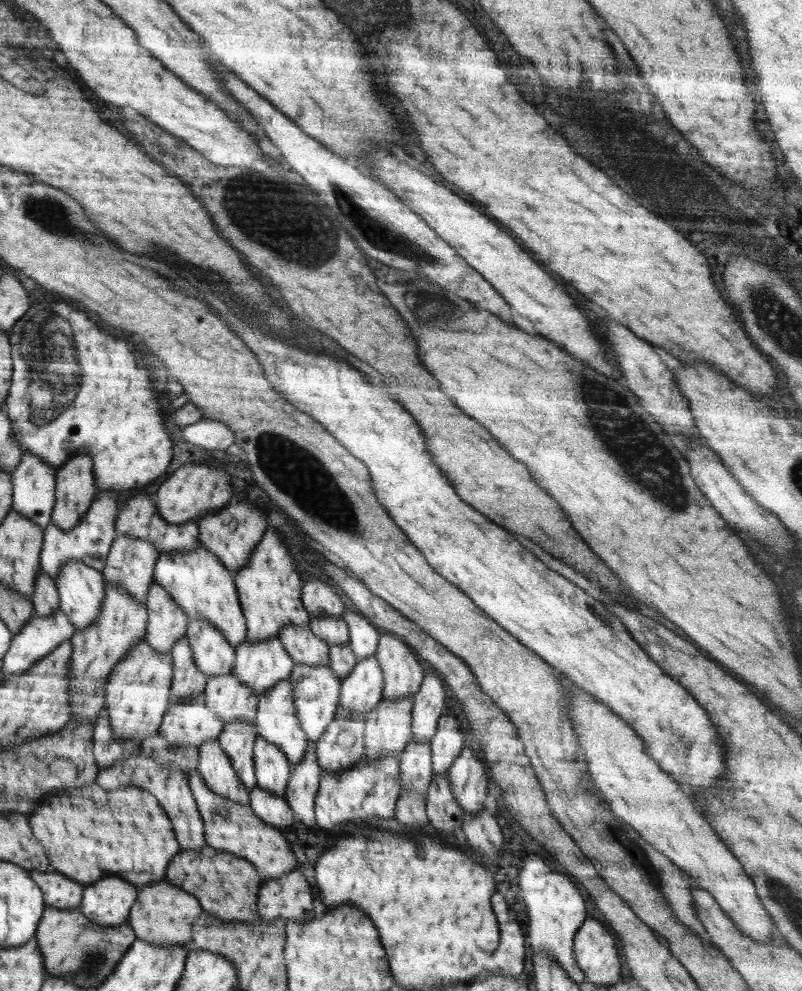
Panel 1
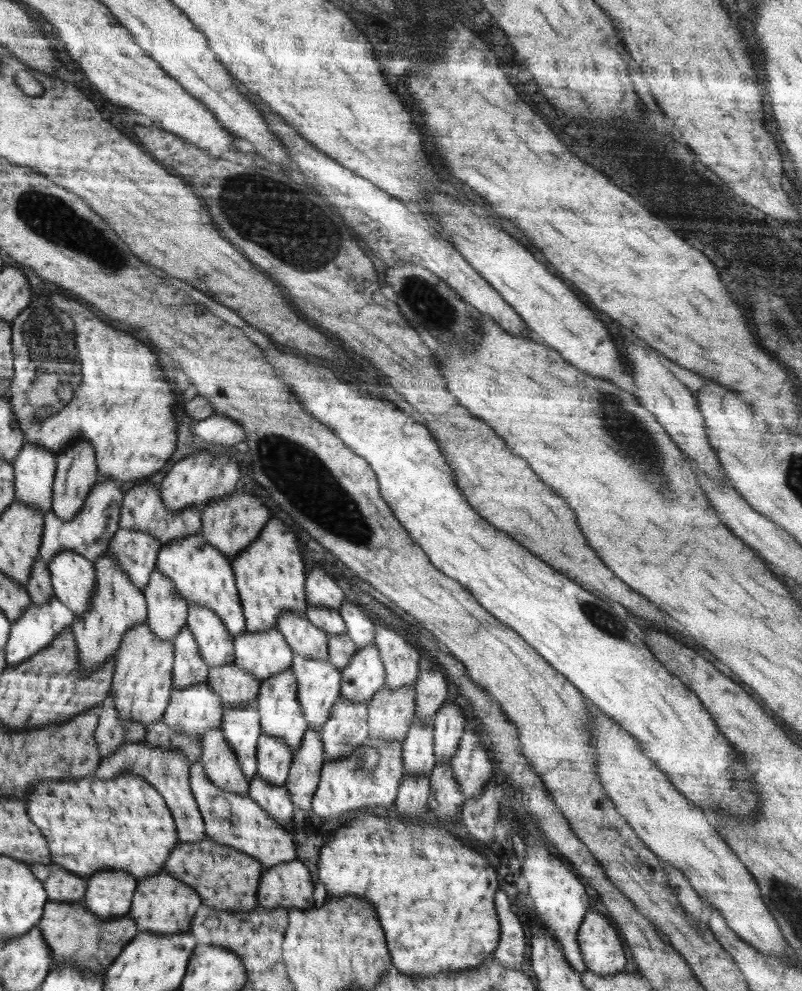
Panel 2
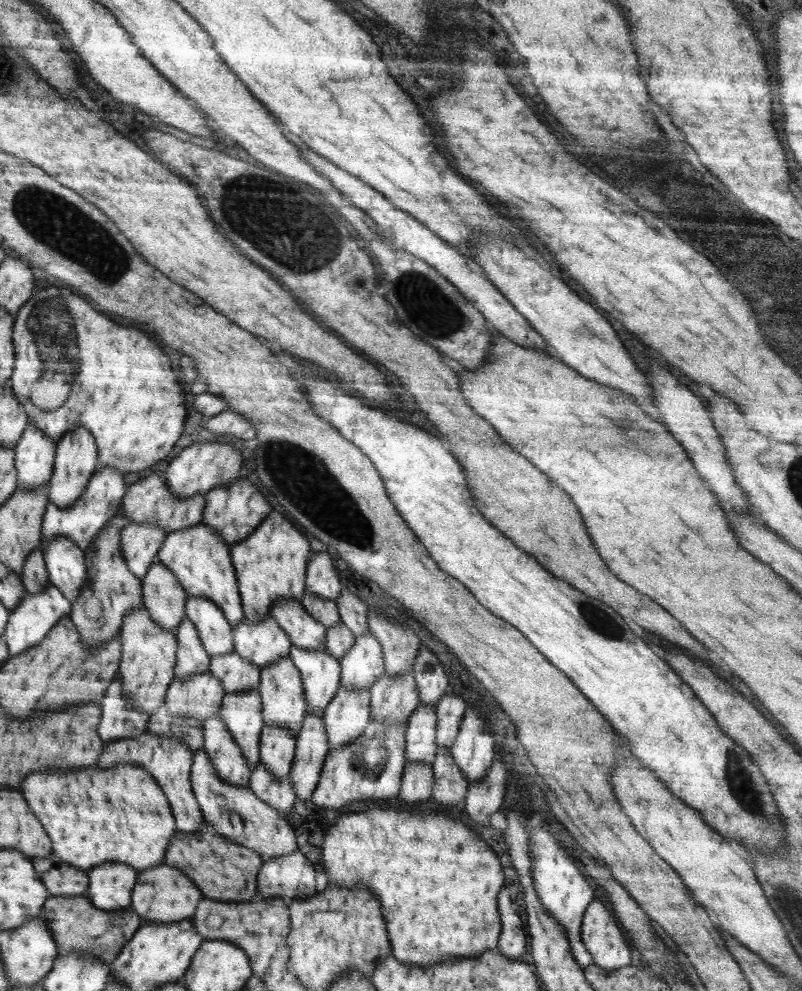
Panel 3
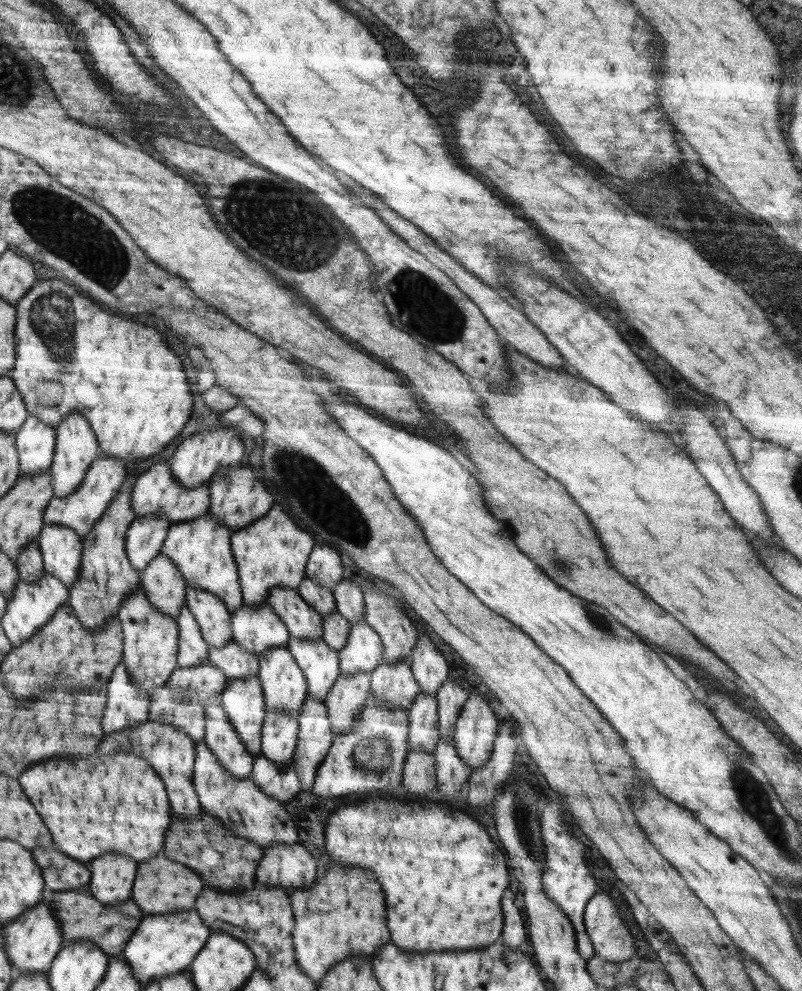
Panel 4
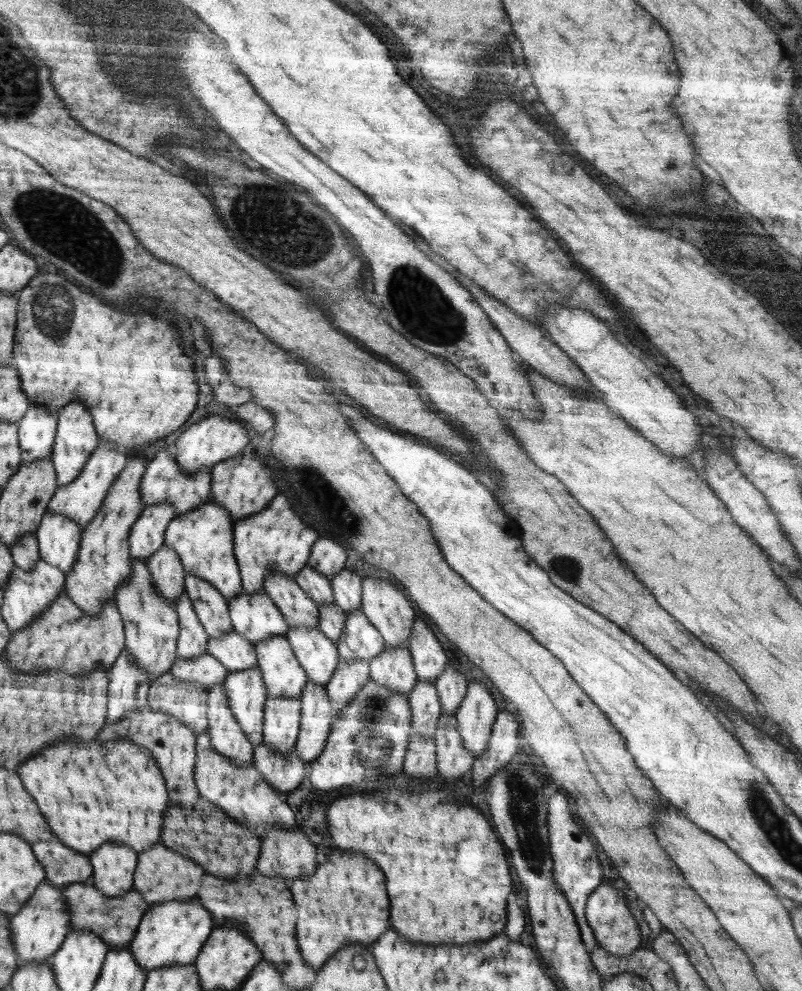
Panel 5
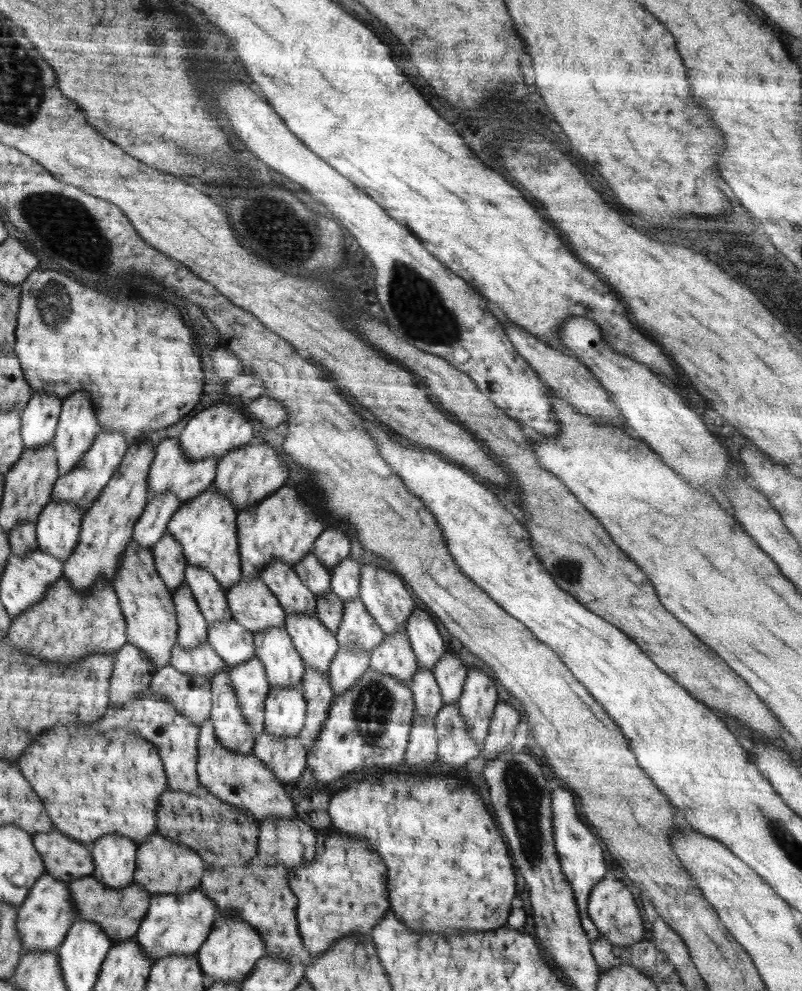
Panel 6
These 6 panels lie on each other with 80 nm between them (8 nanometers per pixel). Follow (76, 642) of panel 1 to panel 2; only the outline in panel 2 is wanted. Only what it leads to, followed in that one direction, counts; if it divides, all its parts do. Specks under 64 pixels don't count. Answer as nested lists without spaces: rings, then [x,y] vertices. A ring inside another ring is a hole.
[[[108,550],[96,559],[95,594],[91,598],[91,607],[86,614],[75,618],[71,631],[75,636],[80,652],[80,662],[85,671],[101,667],[122,646],[126,632],[132,627],[147,620],[147,601],[144,592],[140,590],[131,578],[117,565],[113,552]]]

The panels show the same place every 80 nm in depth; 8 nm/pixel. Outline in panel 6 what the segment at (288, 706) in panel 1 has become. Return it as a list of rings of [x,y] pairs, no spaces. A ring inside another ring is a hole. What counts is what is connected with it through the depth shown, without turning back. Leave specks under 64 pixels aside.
[[[284,627],[257,632],[254,643],[255,656],[263,662],[272,687],[291,687],[302,683],[306,664]]]

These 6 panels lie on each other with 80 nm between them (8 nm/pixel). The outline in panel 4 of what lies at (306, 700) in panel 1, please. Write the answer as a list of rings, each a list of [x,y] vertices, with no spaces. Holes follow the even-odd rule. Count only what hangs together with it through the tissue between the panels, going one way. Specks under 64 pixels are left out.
[[[291,637],[286,647],[304,673],[308,694],[324,701],[342,674],[339,652],[325,643],[323,638],[312,640]]]

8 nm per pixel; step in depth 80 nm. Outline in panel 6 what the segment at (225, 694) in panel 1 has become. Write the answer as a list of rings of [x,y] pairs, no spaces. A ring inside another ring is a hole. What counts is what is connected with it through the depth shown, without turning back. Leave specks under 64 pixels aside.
[[[236,619],[209,624],[207,641],[230,668],[255,656],[254,634]]]

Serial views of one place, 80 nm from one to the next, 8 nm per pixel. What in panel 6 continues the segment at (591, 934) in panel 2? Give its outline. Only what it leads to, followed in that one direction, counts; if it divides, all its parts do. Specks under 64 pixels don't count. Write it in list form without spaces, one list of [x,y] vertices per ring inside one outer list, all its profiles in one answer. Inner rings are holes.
[[[607,873],[590,891],[587,904],[588,914],[601,934],[600,937],[608,940],[610,946],[624,948],[643,940],[644,923],[642,923],[637,902],[638,900],[632,896],[630,890],[611,873]]]

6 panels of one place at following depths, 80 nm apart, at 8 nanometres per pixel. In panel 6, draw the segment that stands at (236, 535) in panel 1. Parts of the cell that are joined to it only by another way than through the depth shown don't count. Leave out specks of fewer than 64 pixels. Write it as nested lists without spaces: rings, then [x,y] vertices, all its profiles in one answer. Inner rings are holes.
[[[256,438],[247,445],[233,448],[220,457],[214,486],[217,491],[228,495],[236,508],[242,510],[278,491],[278,486],[284,484],[286,476],[288,476],[288,466],[280,456],[280,452],[268,443],[263,443],[262,438]]]

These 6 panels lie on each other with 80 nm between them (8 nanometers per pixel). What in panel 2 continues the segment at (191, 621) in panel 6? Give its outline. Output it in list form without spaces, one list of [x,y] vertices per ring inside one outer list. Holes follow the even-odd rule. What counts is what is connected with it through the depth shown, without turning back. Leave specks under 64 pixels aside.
[[[184,627],[172,642],[175,648],[174,690],[206,683],[210,668],[200,654],[192,631]]]

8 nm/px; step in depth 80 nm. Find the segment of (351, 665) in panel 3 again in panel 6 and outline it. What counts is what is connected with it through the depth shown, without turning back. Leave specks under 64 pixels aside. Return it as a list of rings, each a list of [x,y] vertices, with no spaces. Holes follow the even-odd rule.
[[[361,598],[343,604],[343,617],[338,627],[340,649],[364,649],[369,653],[382,642],[385,632],[366,610]]]

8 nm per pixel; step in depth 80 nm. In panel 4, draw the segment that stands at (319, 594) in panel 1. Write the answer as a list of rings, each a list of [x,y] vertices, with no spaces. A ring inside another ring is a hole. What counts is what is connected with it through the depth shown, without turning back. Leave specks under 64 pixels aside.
[[[330,544],[320,545],[308,559],[307,575],[331,591],[342,578],[340,554]]]

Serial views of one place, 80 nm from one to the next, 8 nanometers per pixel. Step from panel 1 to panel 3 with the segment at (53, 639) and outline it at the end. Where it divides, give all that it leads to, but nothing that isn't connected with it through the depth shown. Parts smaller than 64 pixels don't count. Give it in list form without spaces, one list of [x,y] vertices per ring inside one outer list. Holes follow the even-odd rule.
[[[47,586],[45,591],[38,594],[26,592],[24,598],[18,603],[14,612],[9,612],[10,618],[6,623],[3,637],[10,649],[10,656],[24,654],[34,646],[38,646],[58,624],[60,619],[68,618],[73,611],[72,602],[60,592],[59,588]]]

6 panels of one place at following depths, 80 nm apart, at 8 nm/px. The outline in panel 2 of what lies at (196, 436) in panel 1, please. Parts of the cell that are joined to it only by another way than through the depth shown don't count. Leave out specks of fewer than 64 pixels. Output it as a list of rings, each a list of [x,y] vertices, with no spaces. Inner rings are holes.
[[[212,416],[200,420],[193,426],[193,433],[202,440],[222,446],[238,444],[246,438],[242,426],[226,416]]]

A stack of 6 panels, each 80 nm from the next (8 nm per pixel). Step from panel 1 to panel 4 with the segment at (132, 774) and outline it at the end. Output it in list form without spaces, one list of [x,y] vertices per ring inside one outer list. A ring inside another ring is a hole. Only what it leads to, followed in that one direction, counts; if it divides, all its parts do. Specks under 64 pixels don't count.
[[[145,720],[140,726],[134,728],[123,728],[116,732],[111,732],[103,738],[104,744],[96,752],[108,756],[118,750],[132,750],[150,763],[150,766],[161,776],[164,783],[171,812],[180,822],[186,822],[188,818],[196,816],[202,812],[199,803],[199,795],[194,785],[194,764],[196,759],[196,742],[188,736],[187,732],[177,729],[174,725],[155,721]]]

